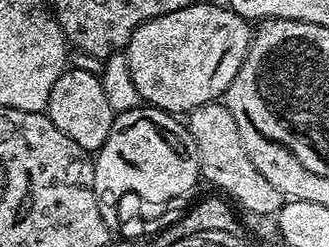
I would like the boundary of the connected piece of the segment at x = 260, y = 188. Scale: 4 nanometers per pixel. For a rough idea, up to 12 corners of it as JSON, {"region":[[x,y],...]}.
{"region":[[224,103],[185,118],[203,182],[239,210],[274,215],[284,195],[248,159]]}

